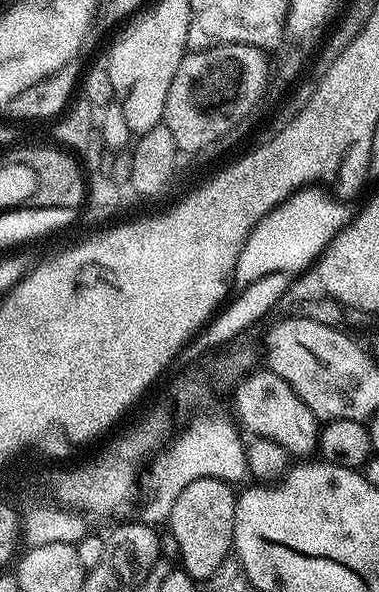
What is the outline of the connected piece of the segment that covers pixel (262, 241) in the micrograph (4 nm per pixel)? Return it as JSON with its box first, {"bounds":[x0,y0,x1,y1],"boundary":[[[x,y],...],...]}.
{"bounds":[231,185,353,290],"boundary":[[[315,185],[306,186],[260,219],[236,258],[231,280],[236,290],[245,290],[247,285],[254,284],[269,273],[295,275],[297,271],[310,268],[320,258],[327,244],[353,216],[353,209],[325,191],[328,190]]]}

